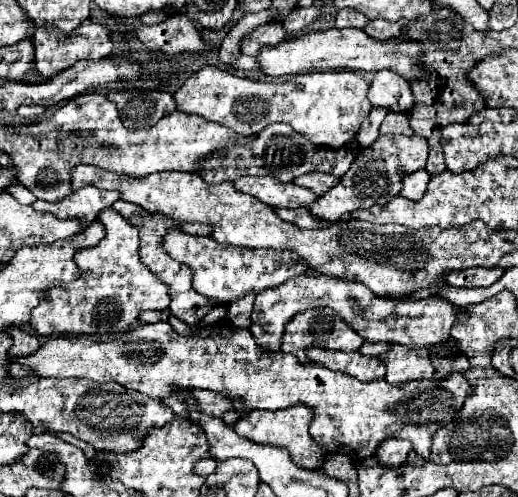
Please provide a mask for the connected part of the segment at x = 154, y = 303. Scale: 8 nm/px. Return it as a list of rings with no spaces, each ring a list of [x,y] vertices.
[[[111,207],[99,213],[99,221],[105,225],[107,237],[95,249],[81,249],[75,255],[81,277],[43,293],[39,305],[31,311],[31,327],[37,335],[91,335],[105,339],[127,331],[143,311],[169,307],[167,287],[139,259],[139,231]]]

